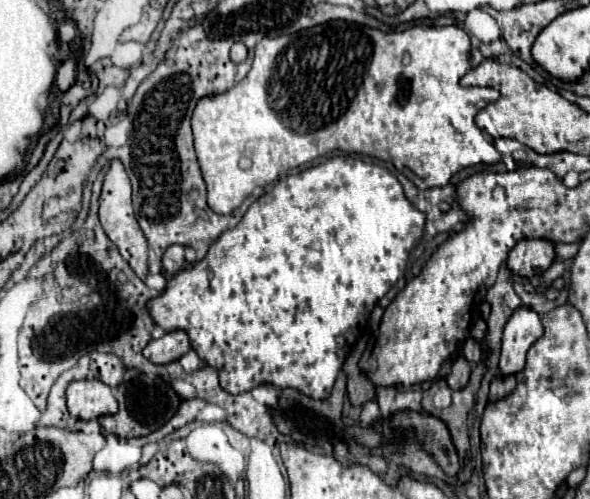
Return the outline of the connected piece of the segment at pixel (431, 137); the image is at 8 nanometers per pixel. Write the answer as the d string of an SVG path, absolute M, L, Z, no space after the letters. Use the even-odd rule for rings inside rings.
M329 21L325 25L317 25L293 35L281 35L279 39L261 39L257 43L255 49L255 59L251 65L251 71L247 73L245 79L241 79L231 91L217 95L217 97L209 97L209 99L201 99L193 111L191 117L191 125L193 125L193 137L195 137L195 151L197 151L197 159L201 165L201 173L203 179L207 183L207 203L209 207L219 213L219 215L227 215L231 211L235 211L247 195L251 195L251 191L255 187L265 187L273 181L277 181L281 175L285 175L287 171L305 165L321 155L327 155L335 149L347 151L347 153L361 153L361 155L371 155L383 161L393 161L393 165L409 175L409 177L419 177L419 187L431 189L431 187L445 187L449 183L449 179L465 167L471 165L495 165L501 161L501 153L495 149L495 145L481 133L481 129L475 125L475 115L489 105L491 101L499 99L499 91L493 87L463 87L459 81L463 79L463 75L471 69L469 63L469 53L471 43L469 43L469 35L463 31L463 27L451 25L451 27L439 27L437 25L414 25L401 31L401 33L383 33L379 29L371 29L371 27L363 27L363 25L355 25L355 23L345 23L345 21ZM409 53L411 61L409 65L403 65L403 55ZM243 159L249 161L247 167L243 167Z

